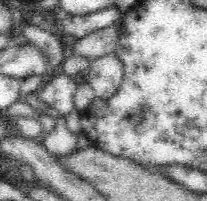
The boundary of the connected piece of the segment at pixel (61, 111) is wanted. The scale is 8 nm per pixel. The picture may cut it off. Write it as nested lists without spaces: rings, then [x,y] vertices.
[[[57,71],[53,73],[53,78],[47,84],[39,88],[37,96],[41,103],[55,109],[59,118],[64,118],[76,110],[74,97],[78,83],[77,78],[69,78]]]

